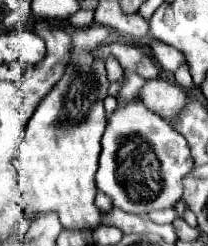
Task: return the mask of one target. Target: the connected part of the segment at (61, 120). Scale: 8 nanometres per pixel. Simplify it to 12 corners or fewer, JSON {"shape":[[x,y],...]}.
{"shape":[[99,24],[71,30],[73,62],[17,154],[25,216],[95,230],[107,124]]}

